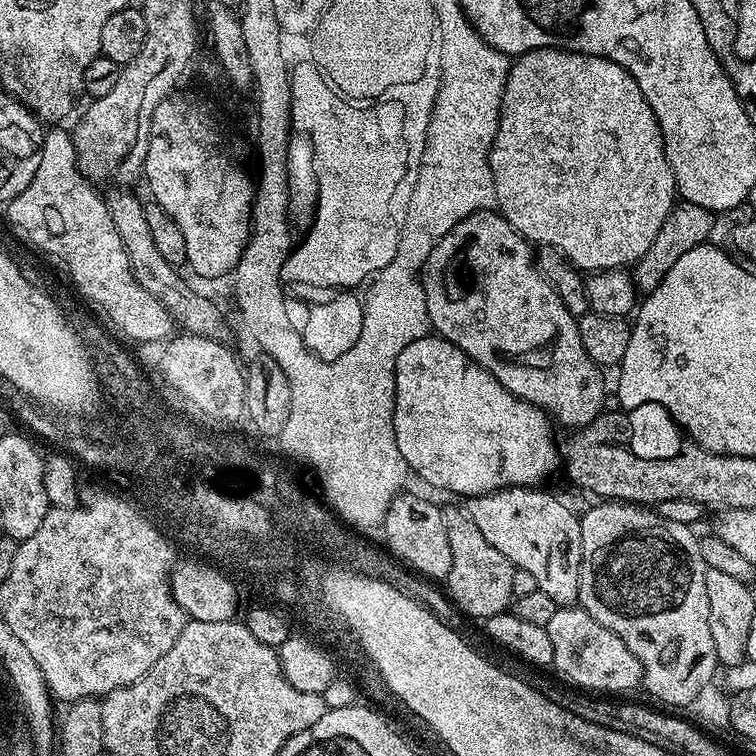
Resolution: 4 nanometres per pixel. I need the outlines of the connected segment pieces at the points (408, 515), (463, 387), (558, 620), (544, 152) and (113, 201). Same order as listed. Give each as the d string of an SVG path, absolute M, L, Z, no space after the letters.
M401 494L390 502L390 510L386 514L382 525L382 533L387 551L391 553L397 561L403 562L412 572L427 578L432 582L443 581L450 574L452 559L450 558L450 541L446 539L446 522L441 505L431 504L428 500L423 500L420 496L407 496Z
M429 334L418 338L418 342L410 342L410 346L406 346L406 350L402 350L402 354L398 354L396 359L396 393L394 394L394 438L398 442L398 451L402 453L402 458L406 458L408 463L409 473L421 476L426 483L432 488L441 488L444 492L453 492L456 496L464 496L463 498L471 498L473 496L481 496L487 492L496 492L499 488L527 488L529 486L543 485L543 480L551 474L552 471L557 471L558 468L558 440L552 437L552 428L554 429L553 421L548 413L541 411L540 408L535 408L532 404L527 404L525 400L519 400L514 394L510 394L510 390L506 390L506 386L502 386L502 382L498 382L492 375L482 366L478 366L474 361L468 359L468 355L463 352L458 346L454 346L449 340L444 340L441 336Z
M579 606L557 607L547 629L554 646L552 664L570 683L580 688L593 688L596 694L624 694L620 692L641 687L644 671L638 658L630 654L626 642L622 642L618 634L602 626L602 622L594 622L586 609Z
M539 48L515 57L508 69L500 107L500 121L488 161L494 178L496 208L500 215L504 216L512 229L525 240L536 246L554 246L554 250L562 253L584 274L608 272L612 268L624 270L635 265L636 261L648 253L654 238L658 238L662 222L666 222L678 200L676 179L670 170L670 162L666 162L662 130L658 126L654 110L650 110L650 102L646 102L642 90L638 90L638 82L634 82L632 75L607 56L587 56L581 52L566 52L563 48Z
M116 190L106 203L110 210L110 218L118 230L118 238L122 238L122 246L128 255L134 278L150 298L158 298L164 309L172 315L177 325L188 324L187 331L221 342L231 341L232 328L224 321L224 312L212 300L199 296L186 281L180 277L181 269L175 264L166 262L162 254L158 254L158 246L154 246L154 236L150 234L150 224L146 222L146 204L140 201L132 190Z

